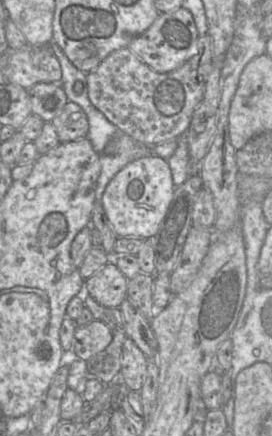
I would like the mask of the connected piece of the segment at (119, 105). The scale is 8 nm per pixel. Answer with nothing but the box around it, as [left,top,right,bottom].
[87,34,212,146]

